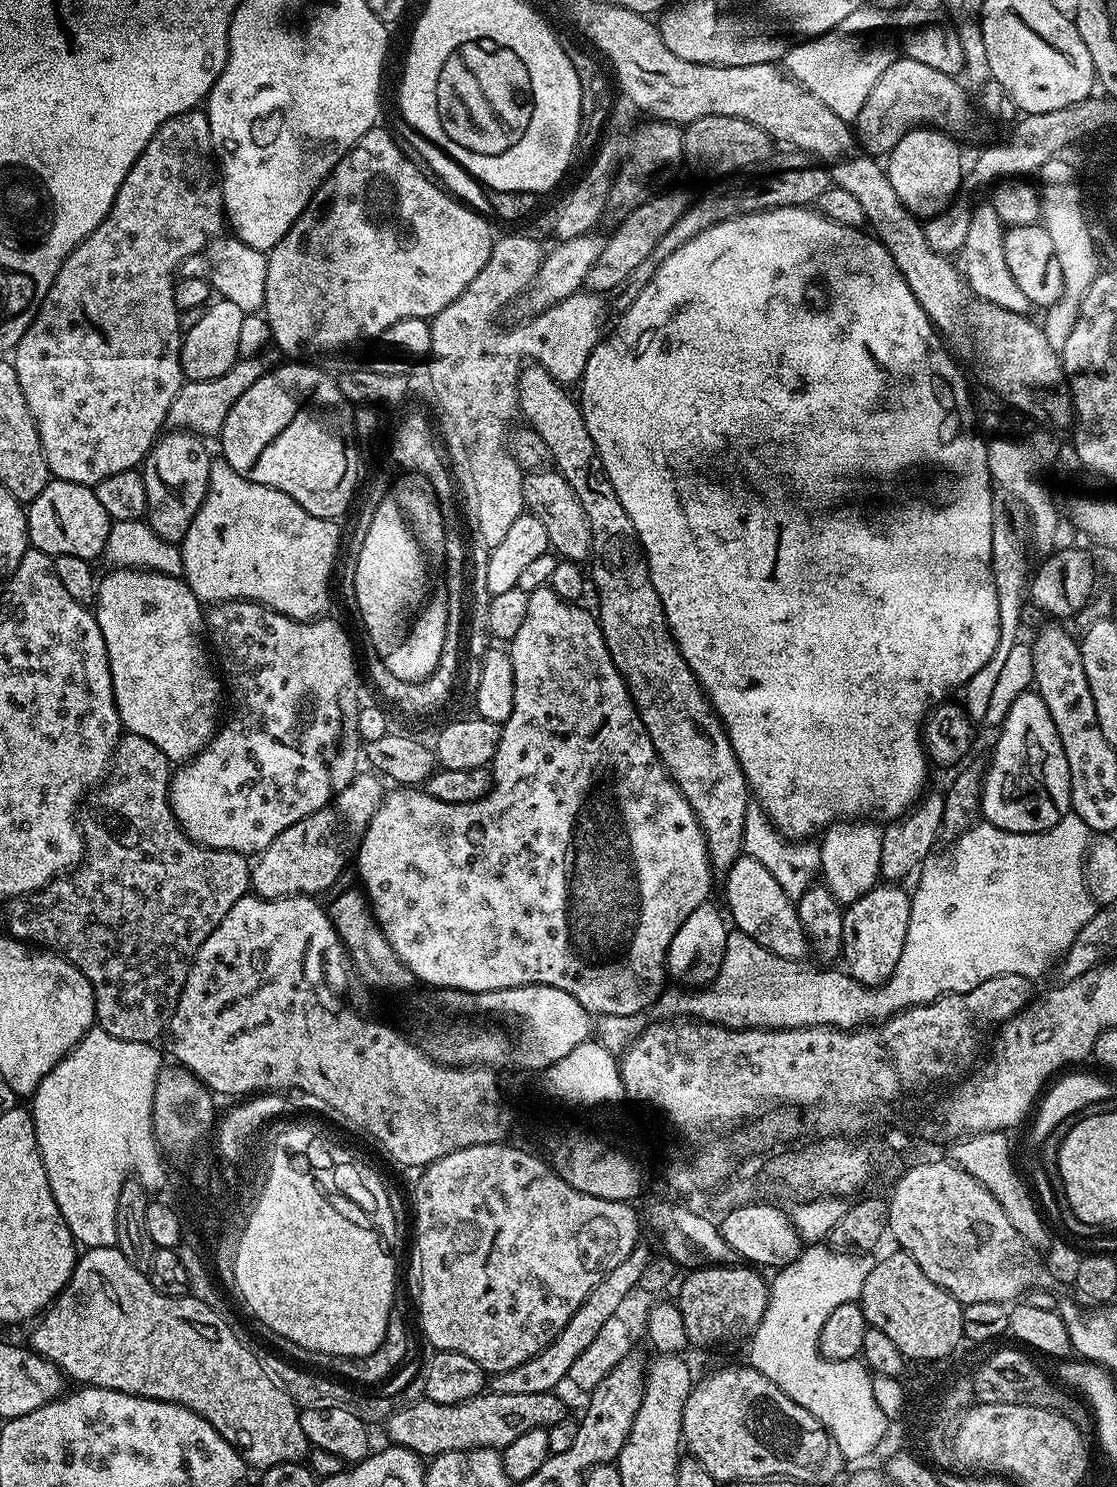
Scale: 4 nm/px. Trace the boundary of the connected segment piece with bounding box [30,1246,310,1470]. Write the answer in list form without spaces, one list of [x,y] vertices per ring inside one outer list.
[[[115,1246],[89,1248],[79,1253],[72,1271],[72,1277],[68,1279],[68,1284],[57,1294],[56,1299],[44,1309],[39,1319],[35,1321],[35,1324],[37,1324],[36,1329],[32,1332],[30,1347],[44,1360],[50,1361],[54,1367],[59,1368],[69,1381],[77,1380],[75,1382],[77,1385],[109,1388],[110,1390],[125,1392],[131,1396],[161,1400],[162,1402],[170,1402],[194,1410],[194,1414],[206,1418],[206,1422],[210,1422],[210,1426],[214,1426],[214,1430],[218,1430],[218,1434],[222,1434],[222,1438],[226,1438],[226,1442],[230,1442],[230,1446],[234,1446],[240,1451],[240,1456],[244,1459],[245,1465],[252,1467],[253,1464],[257,1470],[263,1470],[270,1466],[278,1466],[282,1462],[303,1461],[310,1451],[310,1445],[306,1434],[302,1434],[301,1409],[292,1401],[292,1397],[284,1391],[277,1381],[275,1384],[268,1377],[268,1372],[260,1365],[259,1358],[236,1337],[235,1330],[216,1311],[217,1309],[213,1305],[205,1304],[203,1299],[191,1294],[186,1296],[158,1294],[148,1280],[147,1275],[141,1269],[135,1268]]]

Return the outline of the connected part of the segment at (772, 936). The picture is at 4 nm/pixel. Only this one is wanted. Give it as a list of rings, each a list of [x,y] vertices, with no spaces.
[[[742,854],[725,873],[724,894],[728,914],[736,922],[735,927],[753,937],[759,945],[776,956],[788,959],[803,959],[808,952],[807,936],[795,903],[785,894],[781,884],[762,862],[750,855]]]

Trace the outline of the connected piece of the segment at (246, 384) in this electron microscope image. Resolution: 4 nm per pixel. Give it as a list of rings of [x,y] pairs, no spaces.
[[[265,350],[259,356],[251,356],[245,360],[237,359],[236,364],[230,366],[230,370],[226,370],[226,374],[218,378],[188,380],[181,384],[174,402],[170,402],[167,423],[173,429],[195,432],[201,438],[215,437],[226,422],[226,414],[230,414],[230,406],[234,406],[234,402],[238,402],[238,398],[242,398],[242,394],[246,394],[246,390],[250,390],[250,386],[254,386],[258,378],[271,372],[281,360],[279,351]]]

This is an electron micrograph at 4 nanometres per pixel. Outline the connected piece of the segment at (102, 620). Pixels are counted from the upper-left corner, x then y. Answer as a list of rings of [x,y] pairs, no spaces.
[[[116,568],[99,581],[94,615],[106,642],[121,725],[154,742],[169,762],[191,760],[211,742],[222,720],[222,680],[212,676],[208,665],[206,612],[200,599],[180,576]]]

